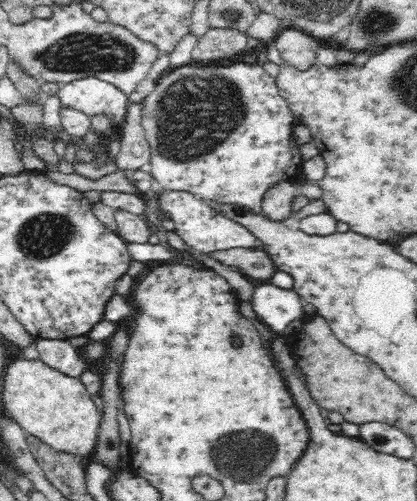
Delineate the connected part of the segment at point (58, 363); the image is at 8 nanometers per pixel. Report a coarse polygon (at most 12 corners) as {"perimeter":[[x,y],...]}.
{"perimeter":[[37,339],[40,360],[80,378],[87,363],[69,340]]}

